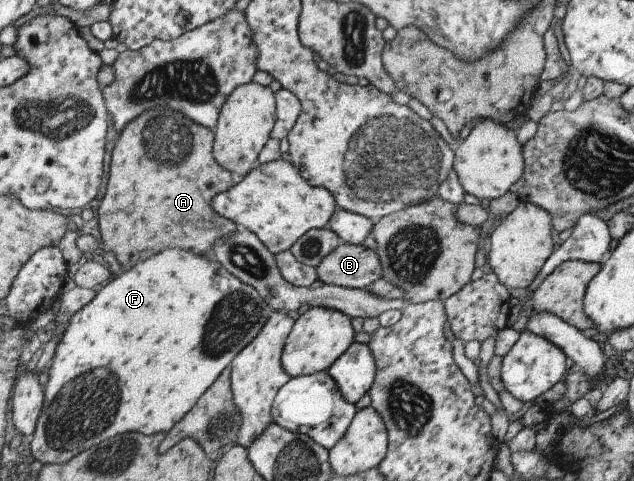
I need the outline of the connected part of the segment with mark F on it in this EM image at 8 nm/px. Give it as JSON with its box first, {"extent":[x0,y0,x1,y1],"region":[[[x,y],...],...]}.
{"extent":[30,249,272,465],"region":[[[183,249],[161,251],[161,253],[141,261],[139,265],[135,265],[135,269],[129,269],[127,273],[123,273],[123,275],[115,277],[113,281],[109,281],[107,285],[101,286],[100,290],[95,292],[93,299],[81,307],[79,313],[72,317],[58,343],[52,366],[48,371],[48,382],[44,386],[46,404],[30,441],[30,451],[35,459],[43,465],[66,464],[78,456],[79,451],[85,451],[91,445],[97,445],[103,439],[125,433],[125,431],[137,431],[143,435],[169,431],[169,427],[180,420],[189,411],[189,408],[195,405],[203,392],[218,378],[222,369],[230,364],[233,356],[255,337],[272,312],[268,303],[265,303],[265,300],[262,300],[250,285],[244,284],[231,275],[213,256],[209,255],[209,257],[211,259],[207,259],[203,255],[193,255],[191,251],[183,251]]]}

